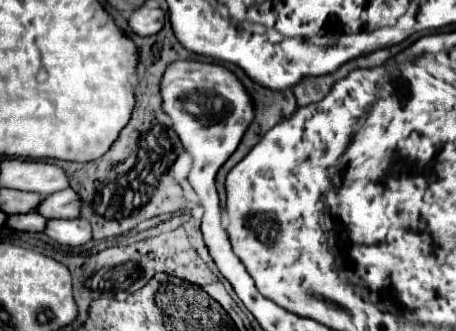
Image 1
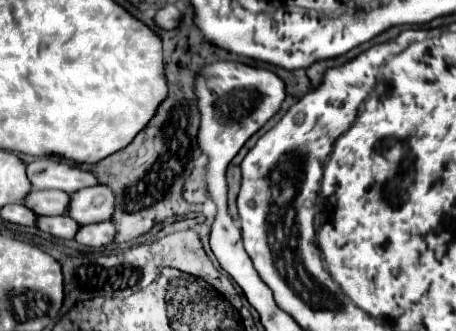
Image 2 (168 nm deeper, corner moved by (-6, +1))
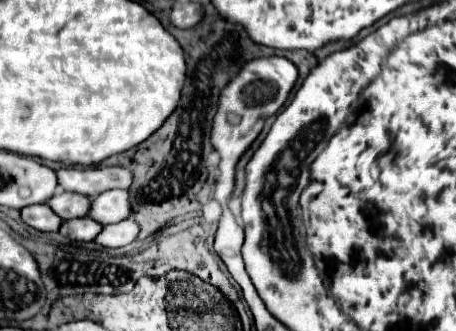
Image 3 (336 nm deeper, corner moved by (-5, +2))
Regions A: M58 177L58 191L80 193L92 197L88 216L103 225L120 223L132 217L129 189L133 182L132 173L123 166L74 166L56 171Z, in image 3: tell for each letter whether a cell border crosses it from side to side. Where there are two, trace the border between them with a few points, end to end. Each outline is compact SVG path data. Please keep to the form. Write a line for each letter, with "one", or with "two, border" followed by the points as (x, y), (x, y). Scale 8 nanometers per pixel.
A: two, border (127, 190), (110, 188), (92, 198)

